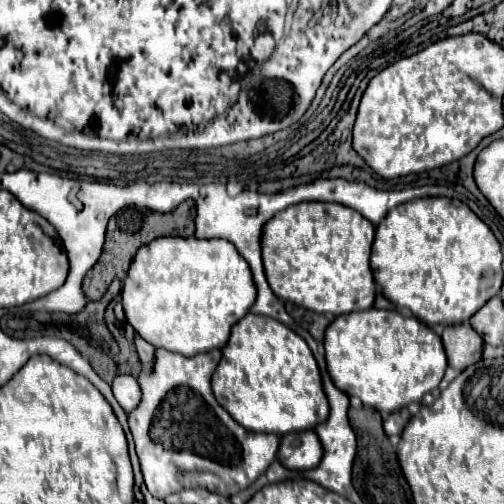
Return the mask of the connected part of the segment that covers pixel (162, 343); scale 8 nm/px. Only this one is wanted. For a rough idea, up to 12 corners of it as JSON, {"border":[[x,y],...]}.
{"border":[[155,238],[125,322],[183,356],[223,348],[257,290],[229,240]]}

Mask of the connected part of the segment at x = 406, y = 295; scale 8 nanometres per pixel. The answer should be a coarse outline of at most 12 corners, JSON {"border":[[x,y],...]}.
{"border":[[461,200],[377,226],[371,272],[427,326],[503,284],[497,238]]}

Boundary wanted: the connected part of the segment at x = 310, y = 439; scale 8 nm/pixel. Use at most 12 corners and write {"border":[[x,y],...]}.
{"border":[[313,430],[281,438],[277,460],[289,470],[311,470],[323,446]]}

